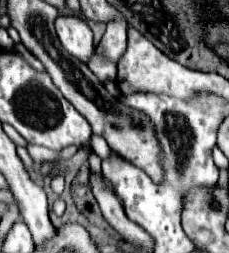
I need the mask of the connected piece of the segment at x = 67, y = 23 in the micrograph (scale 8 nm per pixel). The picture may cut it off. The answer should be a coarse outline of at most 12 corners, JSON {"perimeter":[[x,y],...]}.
{"perimeter":[[58,16],[56,32],[70,56],[90,60],[92,30],[78,16]]}

